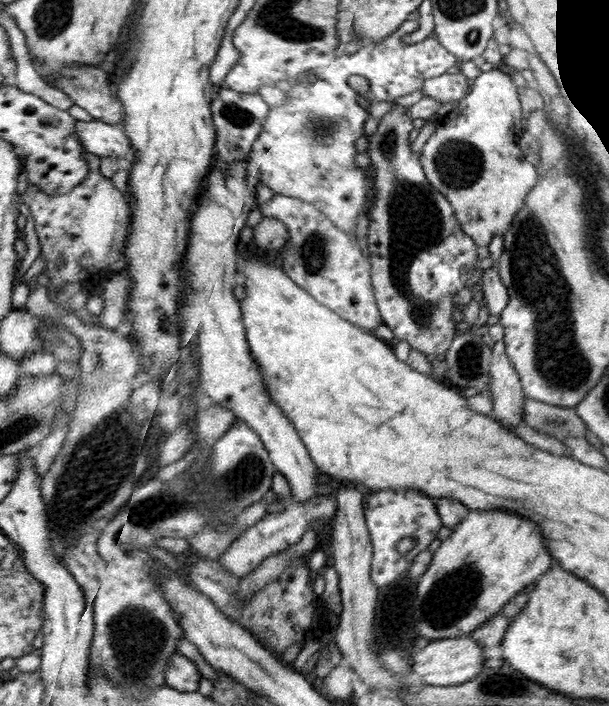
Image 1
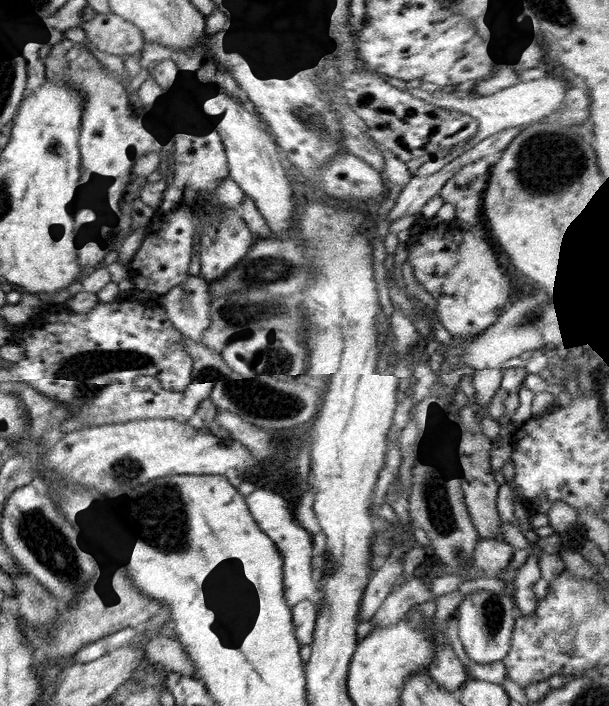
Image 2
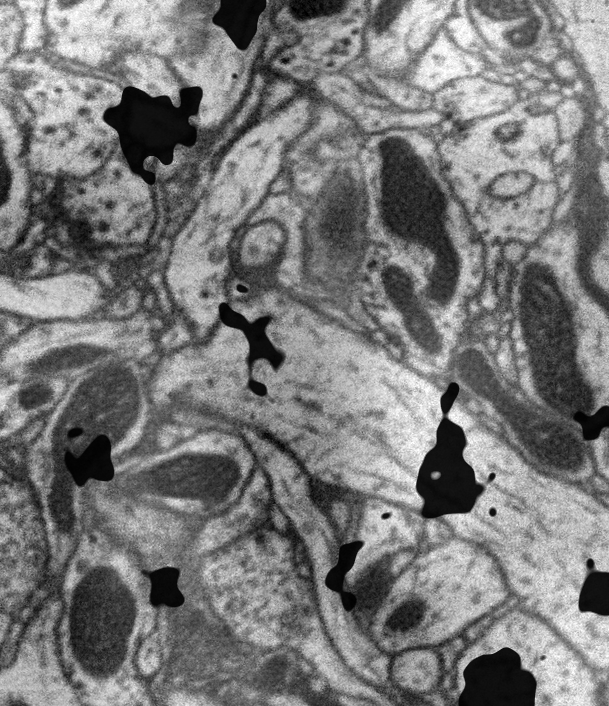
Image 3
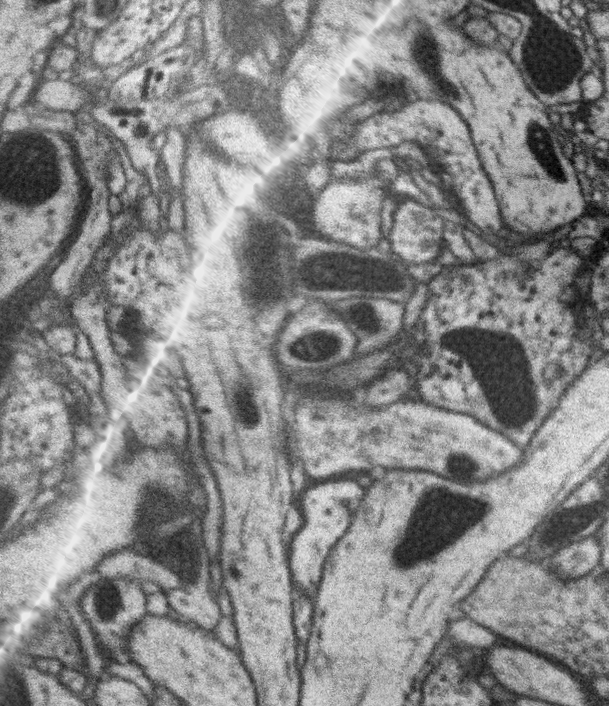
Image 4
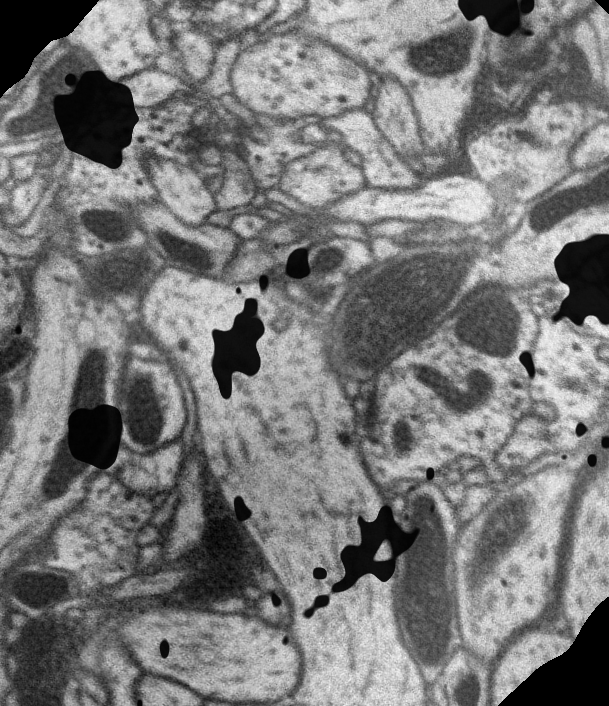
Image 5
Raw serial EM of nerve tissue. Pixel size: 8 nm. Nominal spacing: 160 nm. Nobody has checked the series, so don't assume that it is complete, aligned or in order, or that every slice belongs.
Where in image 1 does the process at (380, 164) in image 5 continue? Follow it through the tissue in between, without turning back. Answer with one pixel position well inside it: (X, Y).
(105, 140)

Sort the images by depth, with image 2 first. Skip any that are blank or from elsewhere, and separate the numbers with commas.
2, 4, 5, 3, 1

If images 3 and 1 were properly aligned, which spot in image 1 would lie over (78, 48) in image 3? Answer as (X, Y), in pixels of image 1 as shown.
(52, 92)

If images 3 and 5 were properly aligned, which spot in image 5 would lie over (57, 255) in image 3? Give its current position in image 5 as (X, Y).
(189, 142)

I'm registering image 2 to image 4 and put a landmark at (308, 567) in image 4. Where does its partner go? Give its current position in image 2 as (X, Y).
(292, 559)

